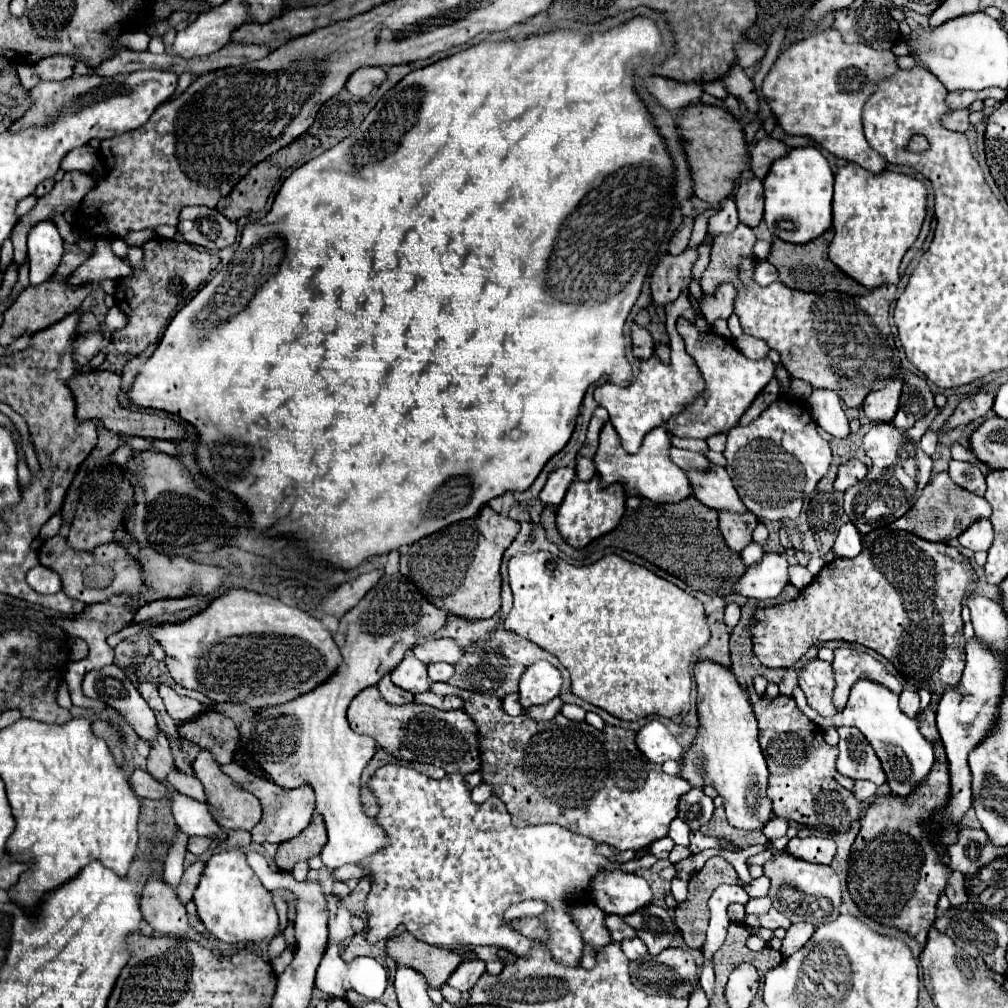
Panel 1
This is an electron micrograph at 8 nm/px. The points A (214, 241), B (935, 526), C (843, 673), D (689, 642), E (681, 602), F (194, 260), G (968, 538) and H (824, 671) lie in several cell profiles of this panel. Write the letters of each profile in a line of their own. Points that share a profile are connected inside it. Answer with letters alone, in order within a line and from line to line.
A
B
C
D E
F
G
H

